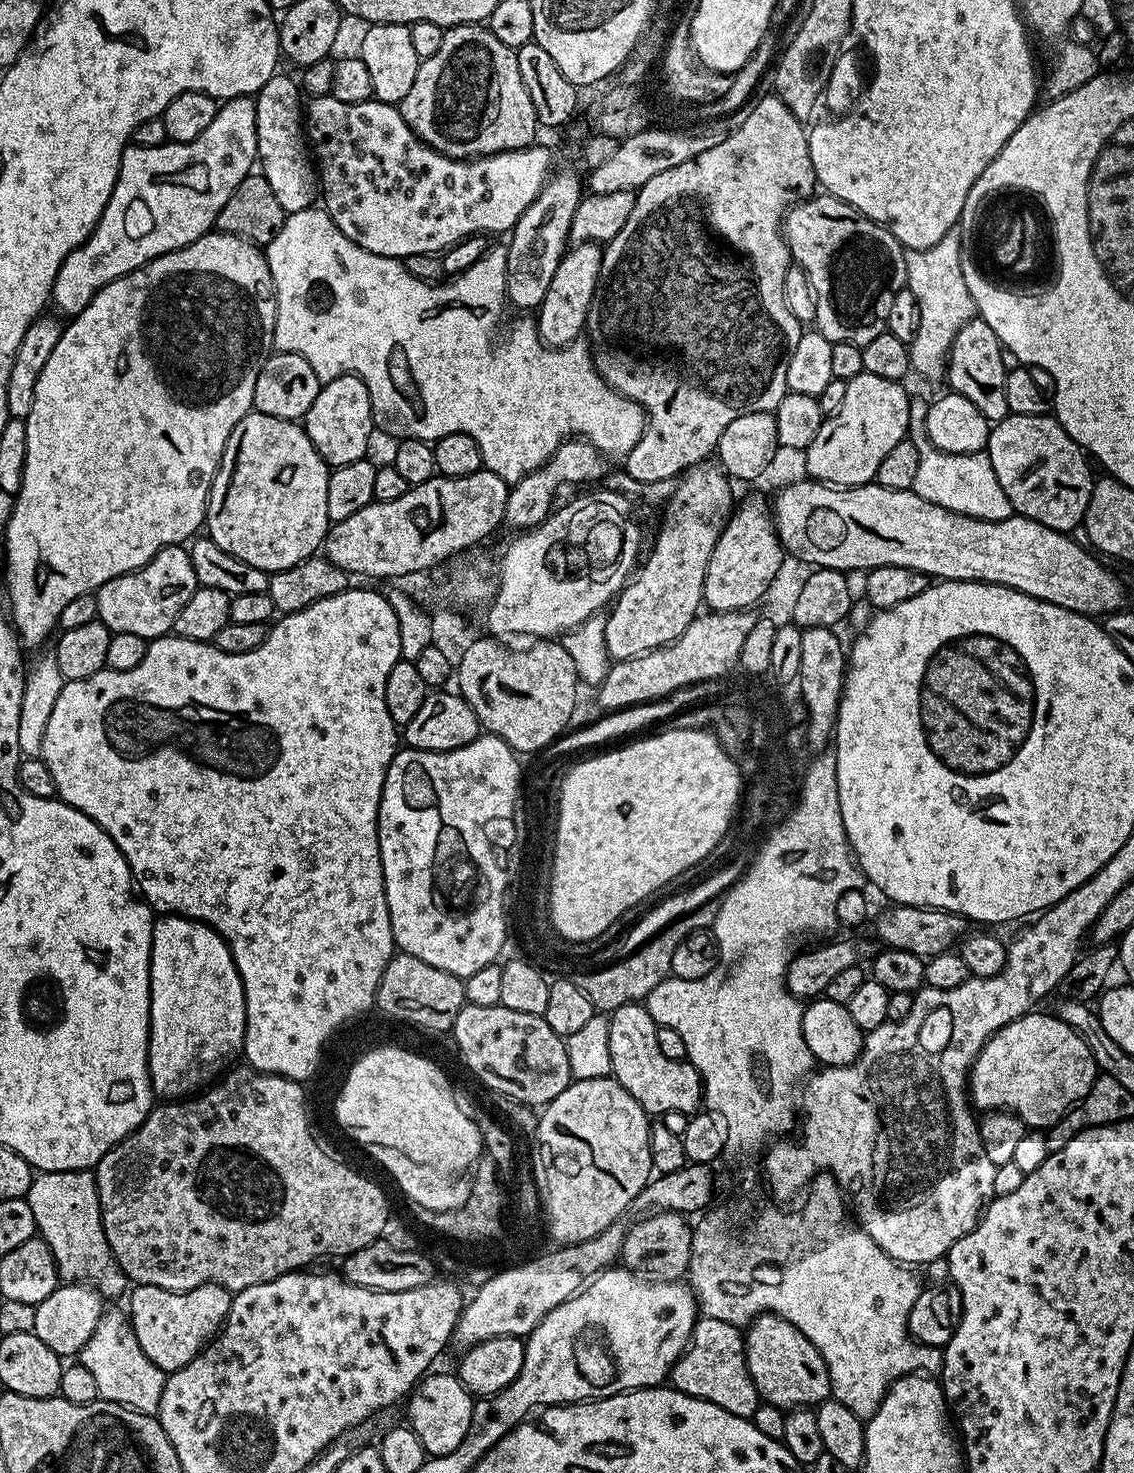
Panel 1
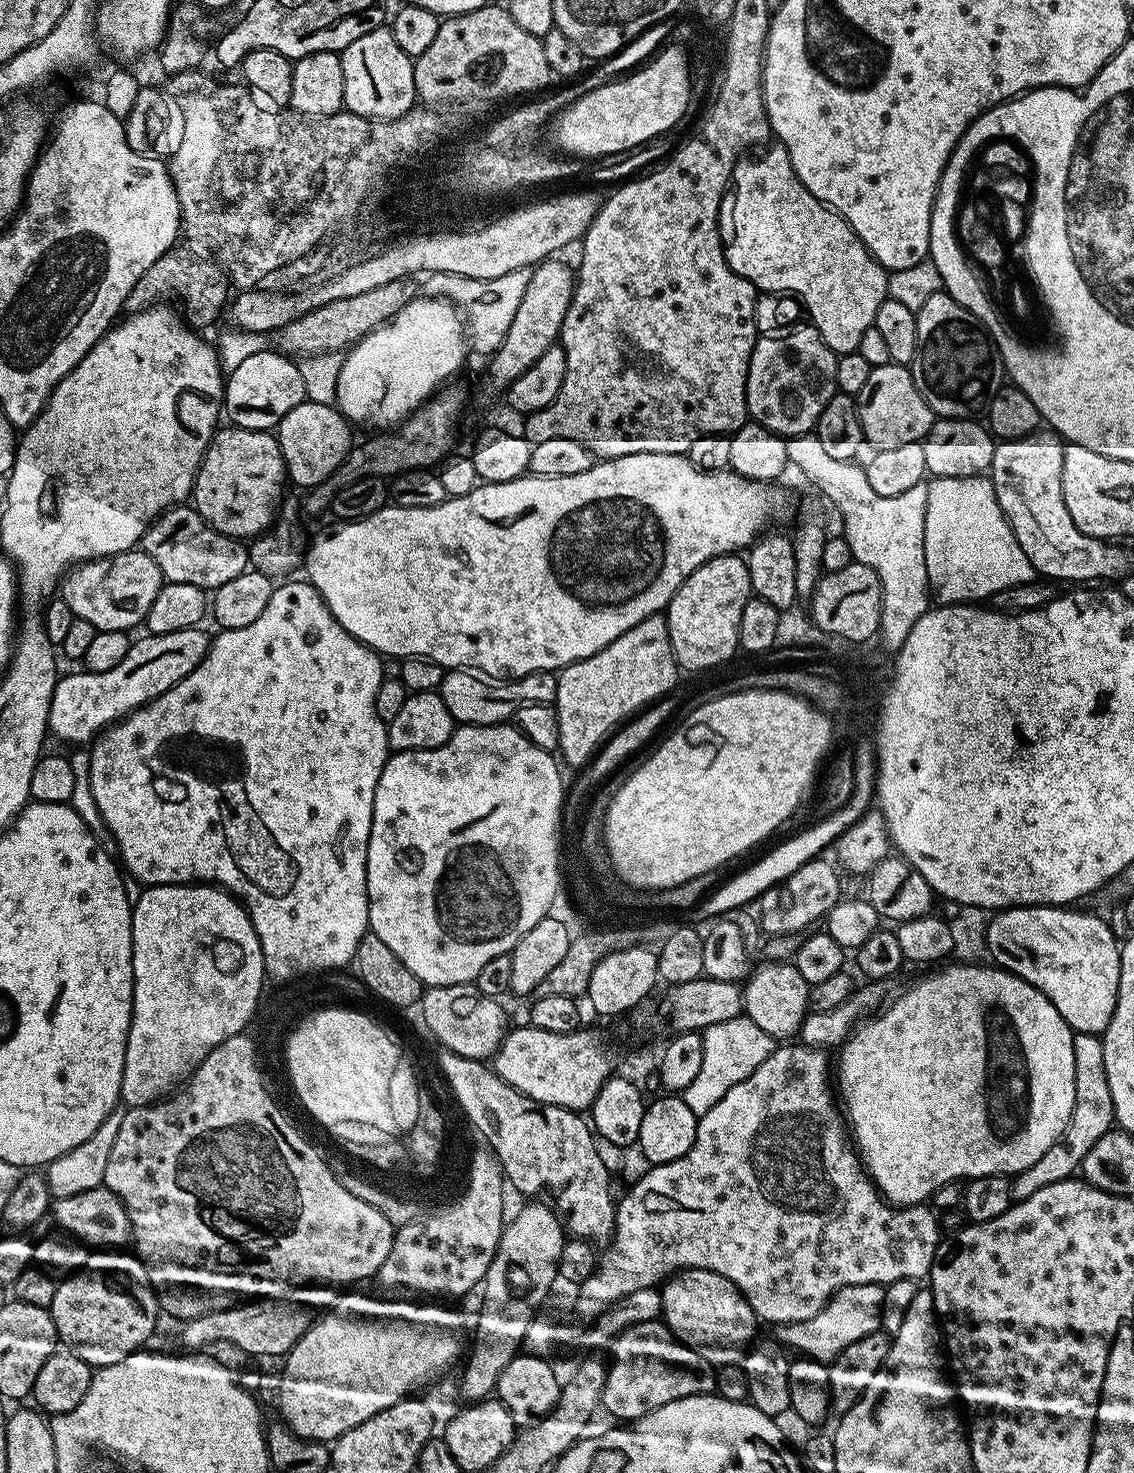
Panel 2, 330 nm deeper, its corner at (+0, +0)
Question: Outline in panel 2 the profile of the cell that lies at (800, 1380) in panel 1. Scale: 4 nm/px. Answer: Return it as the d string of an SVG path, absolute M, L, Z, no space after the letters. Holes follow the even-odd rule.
M686 1268L677 1271L658 1293L662 1320L672 1335L714 1366L737 1363L742 1356L741 1349L757 1339L758 1321L754 1310L738 1286L722 1278L722 1274L714 1274L705 1268Z

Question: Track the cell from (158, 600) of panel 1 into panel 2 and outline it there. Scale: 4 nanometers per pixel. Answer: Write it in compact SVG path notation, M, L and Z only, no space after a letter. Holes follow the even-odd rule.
M133 550L120 552L109 560L90 560L75 565L62 581L62 598L78 620L90 622L97 632L128 632L147 621L150 606L165 583L154 558L142 550Z

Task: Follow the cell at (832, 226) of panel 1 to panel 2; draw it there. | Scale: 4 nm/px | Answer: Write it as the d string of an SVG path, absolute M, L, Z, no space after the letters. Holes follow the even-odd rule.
M776 142L773 145L769 152L762 153L757 160L741 159L734 171L732 171L731 183L734 185L734 191L730 196L730 204L732 200L732 237L727 237L724 257L728 259L728 265L739 276L746 278L760 292L791 292L793 296L797 297L801 305L806 309L806 316L810 324L813 328L816 328L818 334L821 335L822 342L829 347L829 350L835 354L854 352L858 342L862 342L862 334L866 334L866 330L875 325L878 306L882 306L882 302L888 299L889 269L883 268L874 259L870 254L870 250L866 250L862 238L858 238L858 234L854 234L851 226L833 208L828 207L818 198L814 198L814 194L810 194L810 190L806 190L806 186L798 178L798 174L794 170L794 166L790 162L790 154L784 149L783 144Z

